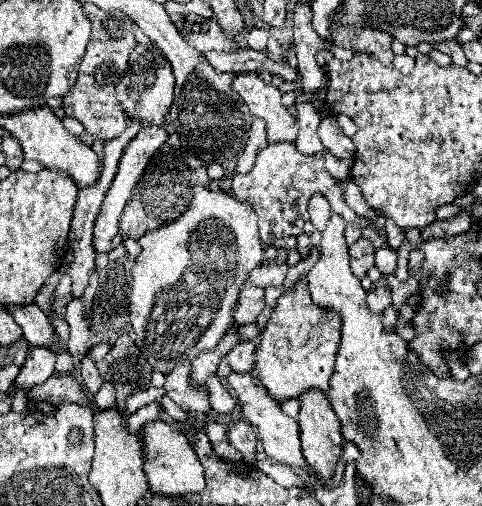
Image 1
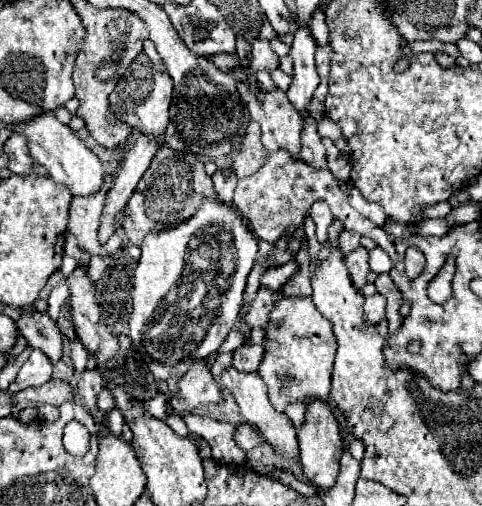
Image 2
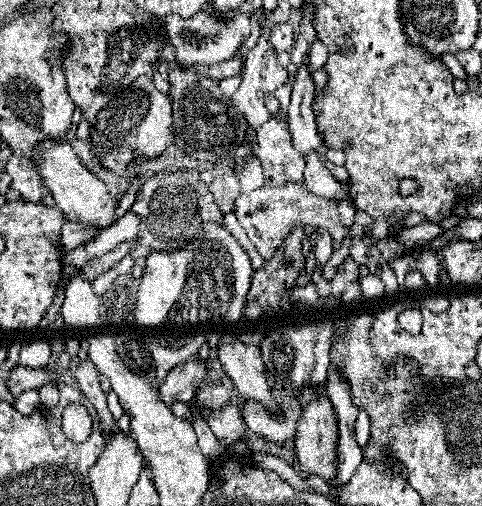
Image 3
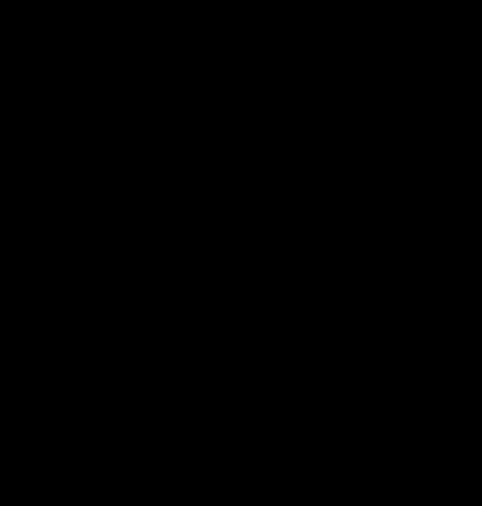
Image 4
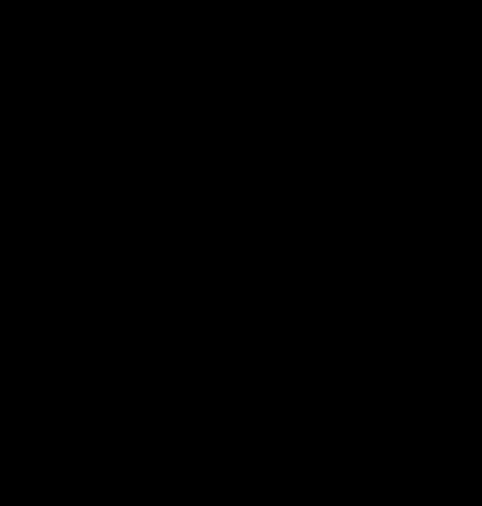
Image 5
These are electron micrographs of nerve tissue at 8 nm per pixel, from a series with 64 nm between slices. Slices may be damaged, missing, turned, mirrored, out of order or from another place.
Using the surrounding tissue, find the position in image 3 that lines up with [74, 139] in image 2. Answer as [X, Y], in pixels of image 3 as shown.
[74, 156]

